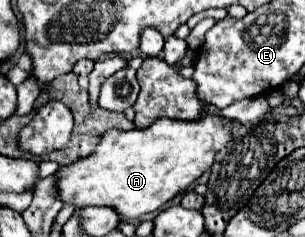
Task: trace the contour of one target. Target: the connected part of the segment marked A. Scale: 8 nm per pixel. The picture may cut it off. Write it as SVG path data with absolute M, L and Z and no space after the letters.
M205 115L199 121L175 121L175 119L157 119L147 129L131 129L131 131L119 131L111 129L101 137L101 143L97 143L95 151L87 157L81 157L65 167L57 169L57 195L65 205L77 207L87 207L87 205L97 205L97 207L111 207L121 215L121 219L137 219L145 213L153 213L165 203L169 203L175 195L183 193L189 185L193 185L205 171L211 169L213 157L217 151L221 151L231 139L231 121L215 117L215 115Z

